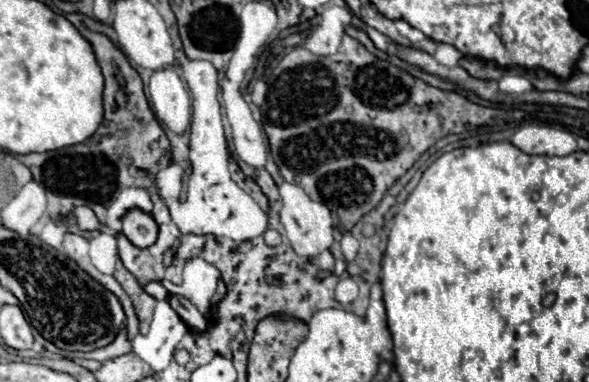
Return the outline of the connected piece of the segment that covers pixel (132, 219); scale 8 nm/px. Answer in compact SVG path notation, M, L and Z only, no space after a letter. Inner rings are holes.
M130 209L122 217L122 233L136 247L150 247L158 237L158 225L150 213L140 209Z

